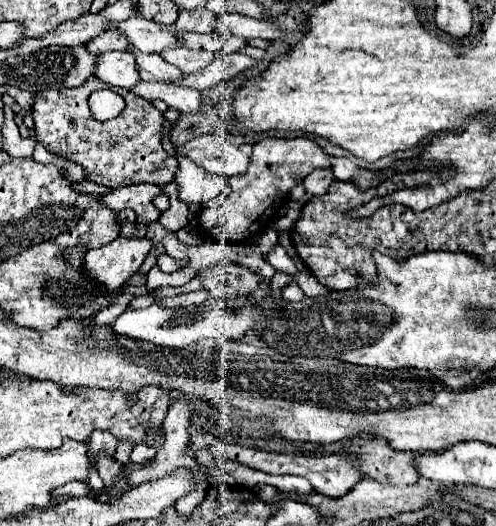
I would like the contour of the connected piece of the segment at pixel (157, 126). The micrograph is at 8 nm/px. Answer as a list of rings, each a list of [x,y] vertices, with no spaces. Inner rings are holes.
[[[87,78],[81,86],[61,88],[61,90],[43,90],[35,96],[33,104],[33,122],[37,140],[55,156],[67,158],[79,164],[91,182],[103,184],[107,188],[127,186],[127,184],[167,184],[175,176],[179,166],[177,158],[167,154],[161,144],[163,136],[163,114],[147,100],[131,94],[129,90],[103,86],[95,78]],[[108,88],[121,94],[125,108],[113,120],[99,122],[89,110],[89,96],[95,90]]]

